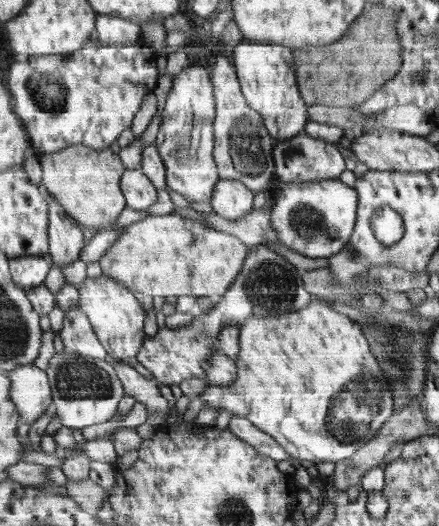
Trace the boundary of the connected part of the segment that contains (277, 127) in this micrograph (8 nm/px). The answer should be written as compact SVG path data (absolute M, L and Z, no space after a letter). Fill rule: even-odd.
M242 39L234 45L232 59L249 106L265 118L266 128L277 142L290 140L305 132L310 115L301 95L296 68L297 51L280 44L254 44Z

